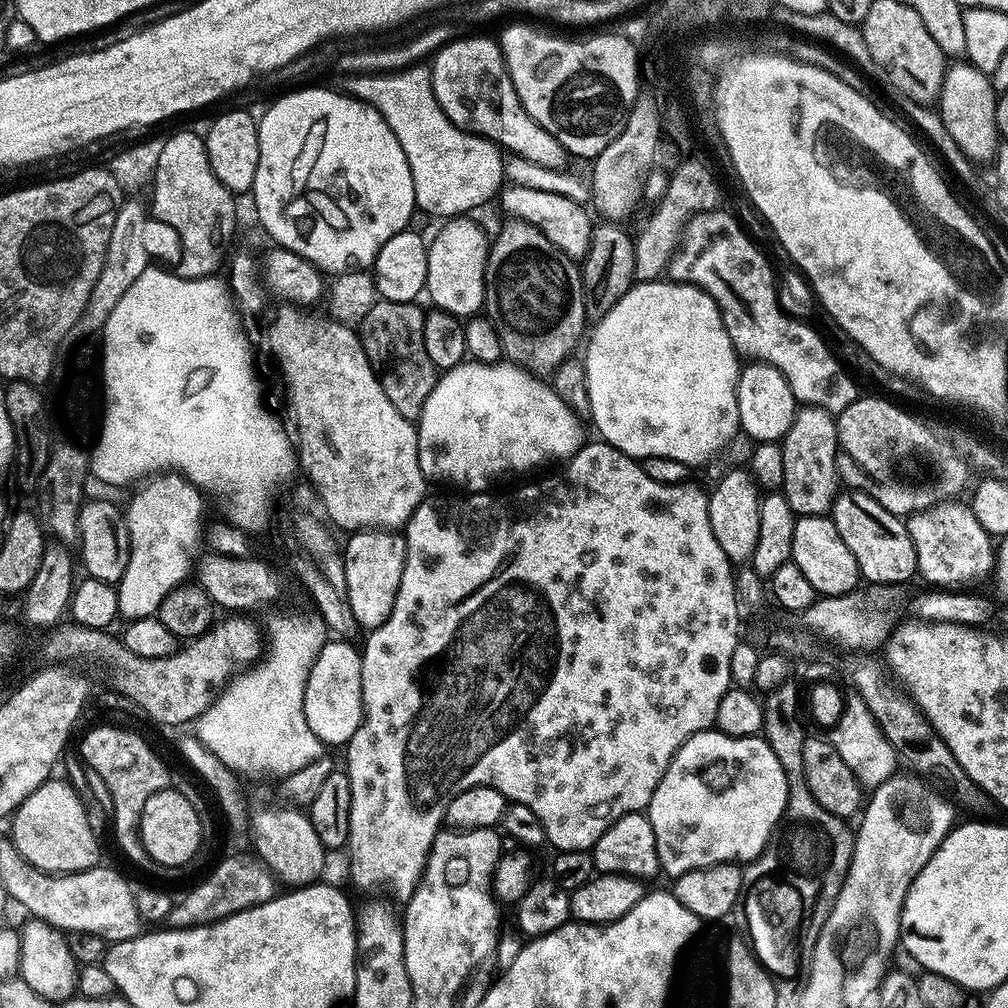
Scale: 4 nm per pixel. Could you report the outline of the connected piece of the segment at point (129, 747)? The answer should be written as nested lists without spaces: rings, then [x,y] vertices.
[[[104,724],[101,728],[92,728],[80,740],[80,756],[92,767],[92,772],[104,783],[108,791],[108,800],[112,803],[112,828],[116,831],[116,844],[146,871],[157,871],[158,865],[150,858],[140,841],[140,819],[142,809],[150,794],[169,787],[168,768],[164,760],[139,736],[128,728],[115,728]]]

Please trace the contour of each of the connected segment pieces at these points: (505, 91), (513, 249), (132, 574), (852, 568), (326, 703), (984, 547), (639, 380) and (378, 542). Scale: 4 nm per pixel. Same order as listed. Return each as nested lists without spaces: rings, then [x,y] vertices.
[[[468,36],[465,40],[453,38],[447,45],[440,49],[431,57],[430,67],[432,69],[432,85],[434,86],[434,96],[438,98],[438,106],[458,126],[467,132],[474,132],[478,136],[485,136],[493,144],[501,149],[507,150],[513,156],[521,156],[530,162],[538,162],[538,166],[547,168],[567,169],[570,163],[568,152],[530,114],[526,114],[526,106],[518,98],[518,90],[514,90],[514,82],[508,73],[508,67],[504,61],[504,55],[500,49],[499,43],[495,39],[487,40],[484,36]]]
[[[519,218],[509,219],[509,224],[504,224],[500,228],[500,233],[494,236],[488,250],[488,261],[486,262],[486,270],[484,271],[484,306],[483,311],[491,320],[494,327],[498,330],[498,338],[504,347],[504,356],[513,364],[519,364],[521,368],[525,368],[541,378],[551,377],[557,366],[563,360],[569,359],[573,355],[572,352],[576,348],[576,343],[585,335],[584,324],[586,325],[586,317],[584,315],[584,278],[581,269],[578,267],[577,261],[572,260],[566,254],[562,254],[562,250],[558,250],[550,242],[550,238],[546,238],[546,234],[542,234],[530,222]]]
[[[178,474],[157,475],[155,478],[149,479],[143,487],[144,486],[144,490],[140,493],[136,492],[126,506],[126,519],[128,522],[128,561],[126,562],[126,574],[122,574],[120,583],[115,585],[115,590],[118,594],[118,610],[120,611],[120,616],[123,617],[123,619],[126,618],[125,621],[128,622],[141,620],[147,616],[155,616],[157,610],[162,606],[162,598],[166,594],[170,594],[170,590],[174,590],[177,586],[185,583],[185,581],[189,579],[190,564],[188,568],[188,554],[191,548],[195,546],[196,539],[200,540],[202,536],[202,523],[200,524],[200,519],[204,516],[203,498],[205,499],[205,497],[202,495],[201,489],[197,488],[195,484],[191,484],[190,481],[185,480]]]
[[[831,515],[802,516],[797,519],[791,563],[806,574],[810,586],[814,586],[821,597],[845,596],[848,592],[855,592],[862,580],[858,562],[854,562],[854,554],[850,554],[846,542],[842,542],[842,534],[838,534],[838,526],[834,526]]]
[[[332,638],[322,646],[310,670],[310,678],[306,682],[304,713],[306,722],[310,722],[310,730],[314,730],[314,734],[324,746],[347,745],[354,730],[358,730],[358,726],[364,720],[364,703],[362,702],[362,662],[355,643]]]
[[[951,498],[934,504],[926,509],[918,509],[907,517],[910,542],[914,542],[914,554],[916,555],[916,571],[919,579],[929,580],[932,586],[962,586],[964,582],[976,579],[984,571],[991,569],[994,564],[994,540],[974,518],[971,507],[964,504],[960,498]]]
[[[667,279],[645,280],[633,283],[629,290],[611,310],[595,321],[596,328],[587,337],[588,349],[582,353],[584,373],[588,384],[588,412],[600,431],[599,439],[605,444],[614,446],[620,452],[644,461],[646,458],[670,458],[674,462],[682,462],[689,466],[704,464],[712,460],[735,436],[740,432],[740,415],[738,414],[738,398],[736,397],[736,383],[740,380],[741,361],[738,359],[736,347],[730,342],[730,334],[720,316],[720,307],[702,289],[695,288],[692,284],[669,282]]]
[[[361,530],[351,533],[347,538],[348,545],[343,545],[342,553],[350,608],[359,627],[371,630],[382,626],[382,622],[390,618],[390,610],[394,610],[394,598],[402,582],[406,558],[404,536],[392,530]]]

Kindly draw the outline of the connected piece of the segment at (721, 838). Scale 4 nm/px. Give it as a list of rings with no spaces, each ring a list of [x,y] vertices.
[[[715,730],[699,732],[691,736],[674,754],[666,774],[662,774],[662,782],[654,790],[646,809],[646,815],[650,826],[654,826],[654,842],[658,846],[658,858],[663,875],[669,878],[675,878],[686,874],[690,870],[698,870],[706,866],[715,864],[734,864],[745,862],[744,860],[756,860],[764,852],[764,847],[768,844],[768,839],[772,836],[772,831],[777,831],[778,825],[784,820],[784,811],[786,810],[786,798],[788,797],[788,783],[786,774],[774,758],[774,750],[769,746],[768,741],[759,735],[754,736],[727,736]]]

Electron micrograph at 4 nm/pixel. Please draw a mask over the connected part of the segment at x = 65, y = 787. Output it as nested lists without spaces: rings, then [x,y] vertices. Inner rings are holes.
[[[48,779],[20,803],[10,820],[10,844],[26,863],[43,872],[85,872],[87,868],[97,867],[100,844],[79,794],[66,781],[56,779]]]

